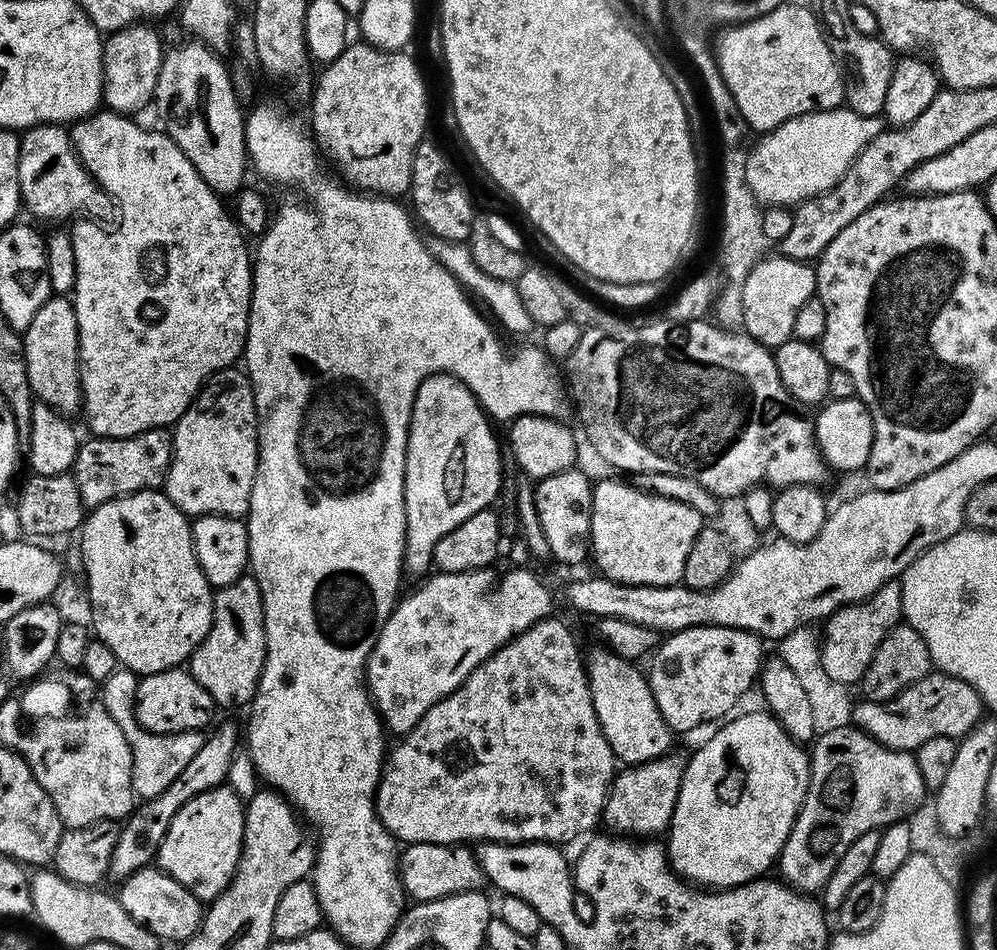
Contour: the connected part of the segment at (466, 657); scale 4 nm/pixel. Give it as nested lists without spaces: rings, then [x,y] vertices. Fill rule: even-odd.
[[[495,567],[479,568],[478,570],[470,570],[469,572],[437,571],[435,573],[436,576],[429,575],[427,578],[421,579],[419,581],[419,584],[421,583],[420,588],[414,589],[408,597],[405,595],[397,603],[396,607],[392,609],[390,618],[382,626],[382,630],[376,639],[376,644],[370,650],[368,665],[364,668],[364,679],[366,681],[368,695],[371,696],[381,720],[384,721],[384,727],[389,733],[396,732],[395,734],[403,734],[410,731],[422,718],[422,714],[426,714],[426,710],[430,710],[430,706],[434,706],[442,698],[446,698],[454,690],[458,690],[458,686],[462,686],[462,682],[466,682],[468,675],[479,664],[489,660],[503,644],[509,644],[518,634],[522,634],[527,628],[534,626],[539,620],[545,619],[551,613],[548,611],[552,608],[552,596],[548,593],[547,586],[530,569],[508,568],[505,572],[496,571],[497,569]]]

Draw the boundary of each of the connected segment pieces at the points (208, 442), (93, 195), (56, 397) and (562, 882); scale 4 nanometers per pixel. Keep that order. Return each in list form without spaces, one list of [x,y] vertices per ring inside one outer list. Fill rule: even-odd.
[[[229,366],[208,377],[196,394],[192,405],[180,415],[172,433],[172,457],[162,489],[164,495],[189,518],[198,516],[247,517],[250,494],[260,461],[260,418],[256,415],[256,399],[252,379],[247,371]]]
[[[40,124],[25,129],[20,136],[18,154],[18,182],[21,203],[40,220],[68,220],[104,218],[110,208],[110,197],[84,169],[67,127]]]
[[[53,294],[42,307],[38,314],[30,321],[30,326],[23,329],[24,357],[26,358],[26,374],[30,378],[32,395],[41,404],[49,404],[55,412],[65,414],[79,413],[82,408],[80,395],[80,343],[78,342],[78,318],[76,305],[68,296]]]
[[[480,842],[474,848],[478,862],[484,871],[485,881],[497,888],[497,893],[523,898],[530,907],[542,918],[544,924],[553,925],[555,918],[574,918],[574,885],[568,873],[568,860],[561,849],[555,844],[493,844]]]

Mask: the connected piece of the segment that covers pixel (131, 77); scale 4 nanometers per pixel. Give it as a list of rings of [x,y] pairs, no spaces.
[[[148,22],[127,24],[111,33],[104,40],[104,95],[103,103],[113,112],[137,114],[151,105],[156,98],[160,62],[166,52],[166,44],[160,41],[153,25]]]

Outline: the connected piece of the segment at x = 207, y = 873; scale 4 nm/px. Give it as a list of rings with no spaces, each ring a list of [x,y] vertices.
[[[227,786],[211,788],[198,794],[198,798],[190,798],[190,802],[174,814],[174,822],[170,822],[166,838],[162,838],[158,857],[160,871],[190,890],[201,902],[216,900],[234,878],[240,861],[245,807],[245,801]]]

